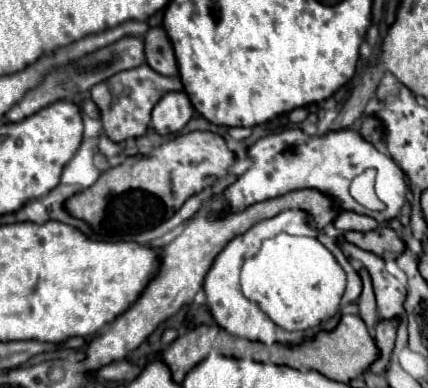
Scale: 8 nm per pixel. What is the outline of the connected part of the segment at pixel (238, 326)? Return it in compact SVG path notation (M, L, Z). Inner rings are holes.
M284 210L272 218L266 218L258 224L254 224L250 230L246 230L244 234L232 238L224 250L214 258L208 274L204 276L204 294L206 294L206 306L212 314L212 318L216 320L216 324L220 328L224 328L228 334L232 336L240 336L240 338L248 338L248 340L258 340L258 342L264 342L264 344L274 344L276 342L284 342L284 344L300 344L302 340L306 338L312 338L310 334L302 334L302 332L288 332L280 326L276 326L274 330L274 324L272 320L268 320L268 316L264 316L264 312L260 312L260 308L256 308L256 304L252 304L242 292L240 292L240 268L244 264L244 260L248 256L254 256L258 254L262 242L266 238L272 238L280 232L286 232L286 234L294 234L294 236L312 236L312 238L318 238L332 254L334 258L338 260L338 264L344 268L346 272L346 290L344 290L344 296L342 296L342 304L354 304L356 298L360 296L360 278L356 276L356 270L352 270L352 266L348 264L346 256L342 254L342 250L336 246L336 242L320 232L316 232L310 224L308 224L308 214L302 212L302 210Z

